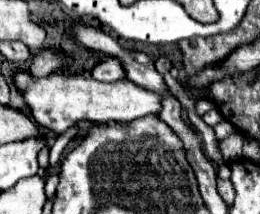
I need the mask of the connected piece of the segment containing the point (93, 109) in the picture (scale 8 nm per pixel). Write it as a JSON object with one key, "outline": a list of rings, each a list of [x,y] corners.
{"outline":[[[18,74],[16,82],[18,82],[18,88],[24,96],[24,102],[32,110],[34,120],[40,126],[50,128],[56,136],[64,134],[78,120],[130,122],[134,118],[142,118],[142,116],[160,112],[160,98],[156,98],[156,94],[148,94],[148,90],[136,86],[130,80],[106,84],[106,82],[94,80],[92,76],[52,74],[52,76],[42,78],[42,80],[32,80],[28,74]]]}

